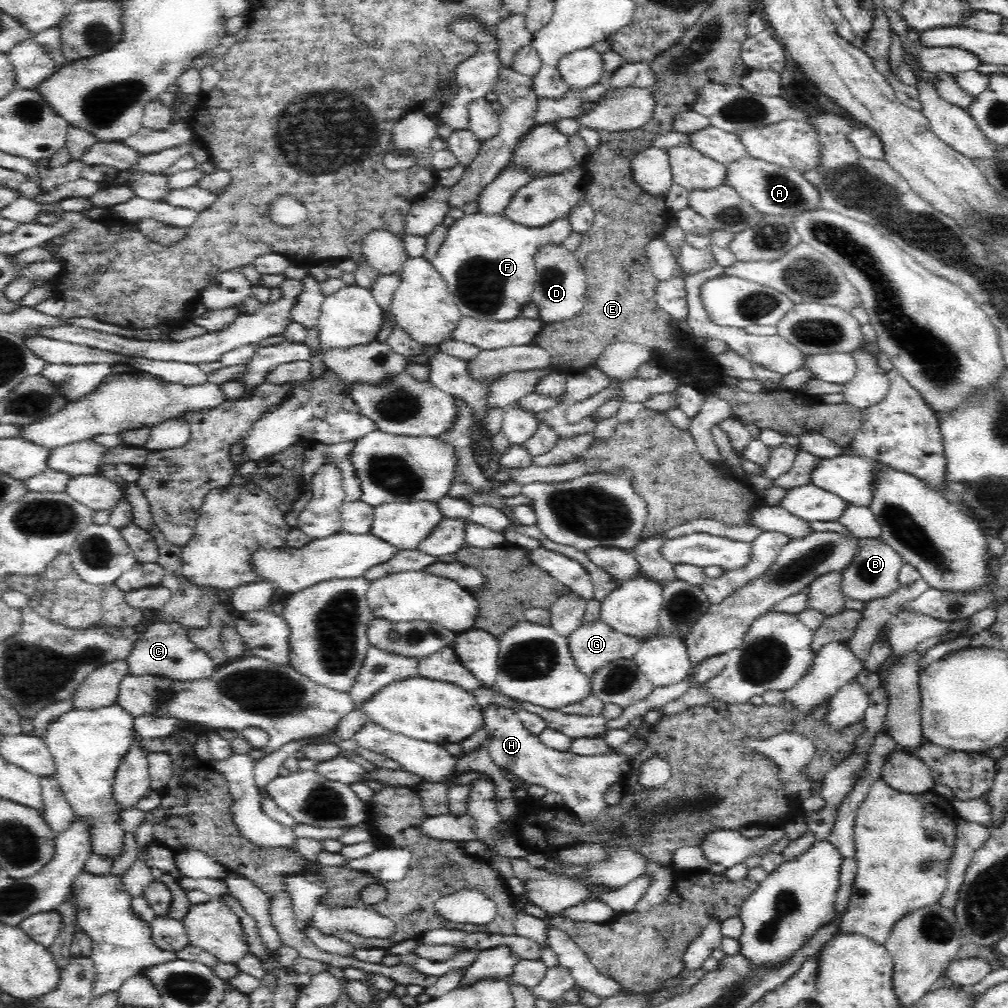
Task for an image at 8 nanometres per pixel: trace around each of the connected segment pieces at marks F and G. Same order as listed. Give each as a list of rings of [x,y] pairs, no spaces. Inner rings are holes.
[[[480,213],[466,215],[444,229],[446,239],[440,246],[437,258],[432,262],[434,268],[447,282],[448,290],[453,296],[463,316],[478,320],[512,320],[521,314],[524,303],[530,301],[534,281],[537,277],[535,257],[543,244],[563,244],[570,236],[572,226],[567,216],[558,218],[541,228],[529,228],[508,220],[503,215],[488,216]]]
[[[598,620],[596,624],[584,622],[578,630],[570,634],[567,643],[575,666],[582,671],[592,688],[595,677],[612,660],[622,658],[634,661],[642,641],[616,632]]]

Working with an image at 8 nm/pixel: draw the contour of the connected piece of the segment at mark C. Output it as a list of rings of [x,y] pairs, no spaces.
[[[152,624],[146,627],[144,636],[134,645],[126,658],[128,675],[171,679],[172,682],[197,682],[212,679],[218,668],[208,655],[188,638],[187,629],[181,624]]]

